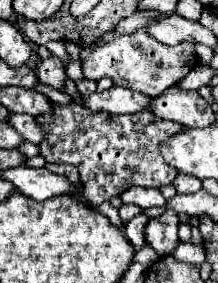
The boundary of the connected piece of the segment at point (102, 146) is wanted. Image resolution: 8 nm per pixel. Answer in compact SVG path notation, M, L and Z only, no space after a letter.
M76 102L68 106L52 106L52 114L38 116L38 122L46 128L46 138L40 142L40 154L46 162L72 164L78 168L80 178L84 180L84 196L88 198L88 204L98 206L108 202L132 186L162 188L172 184L178 174L176 168L170 168L164 162L160 144L182 132L180 124L162 120L150 110L132 116L110 116L108 112L90 112L90 108Z

